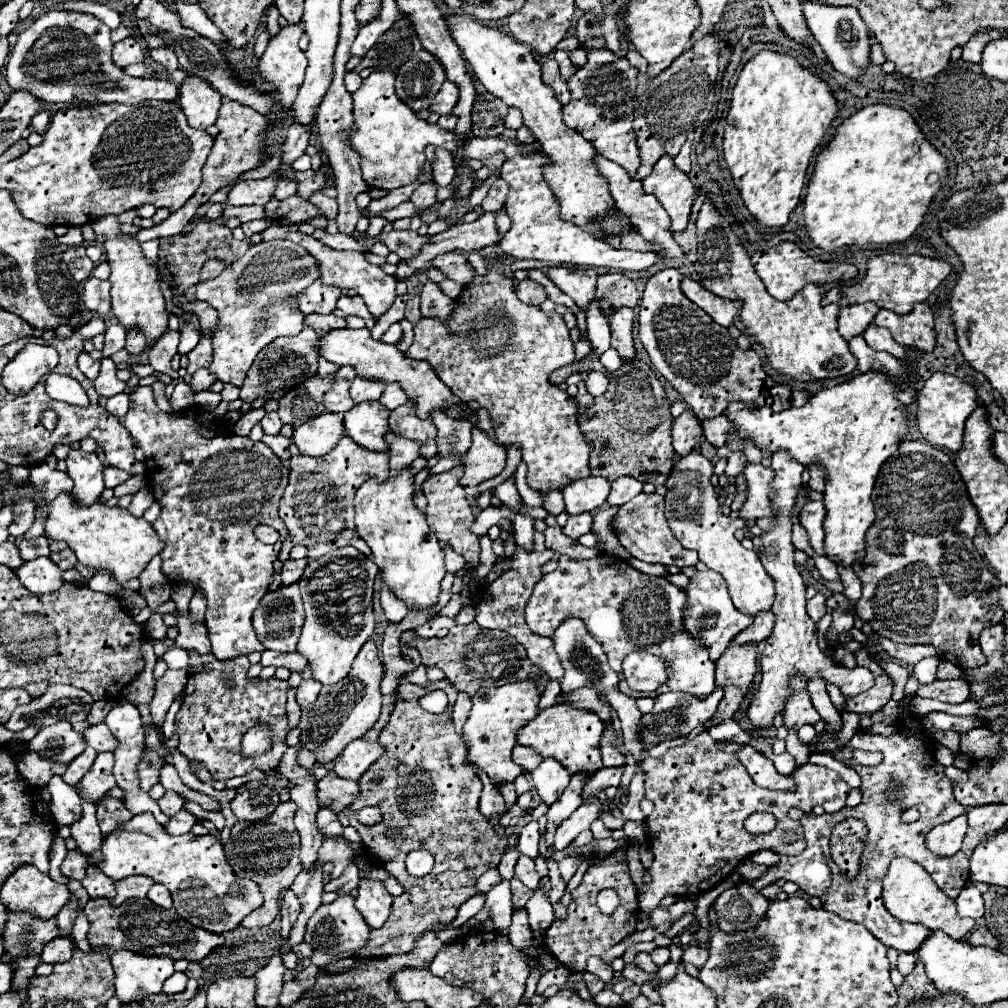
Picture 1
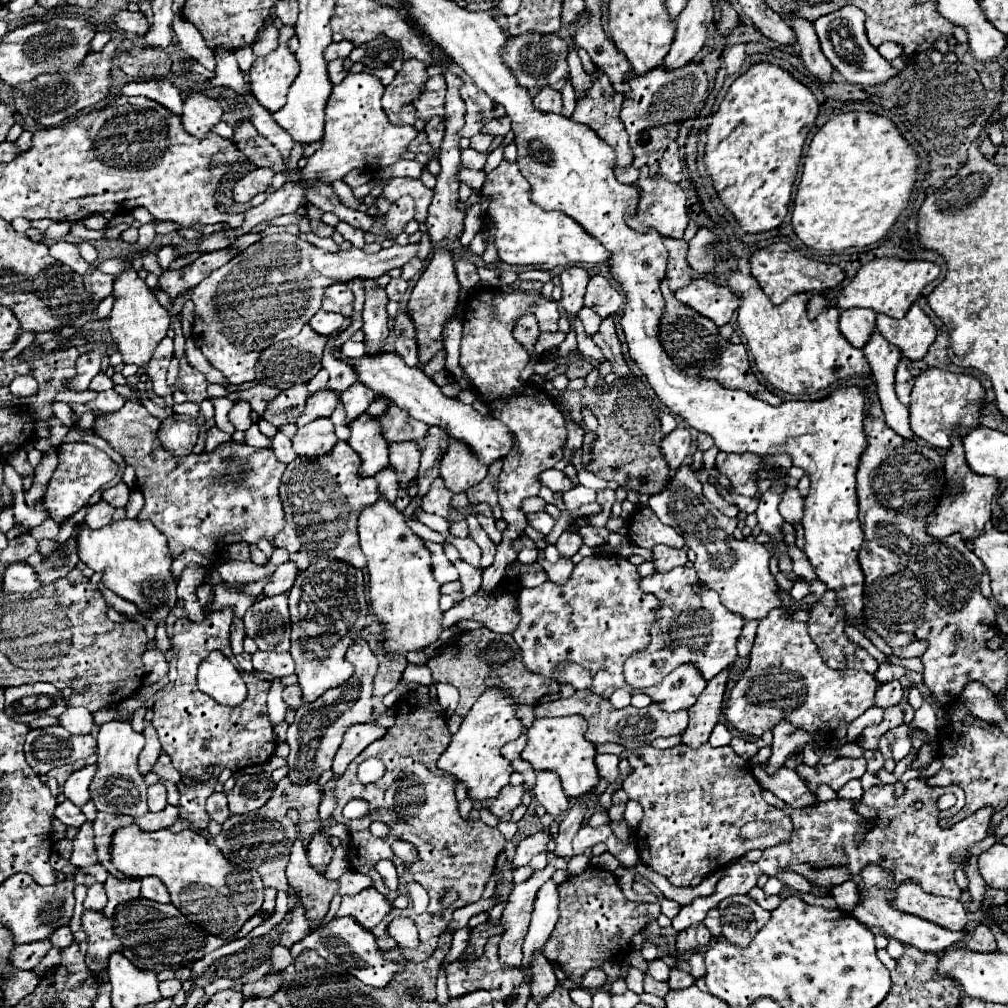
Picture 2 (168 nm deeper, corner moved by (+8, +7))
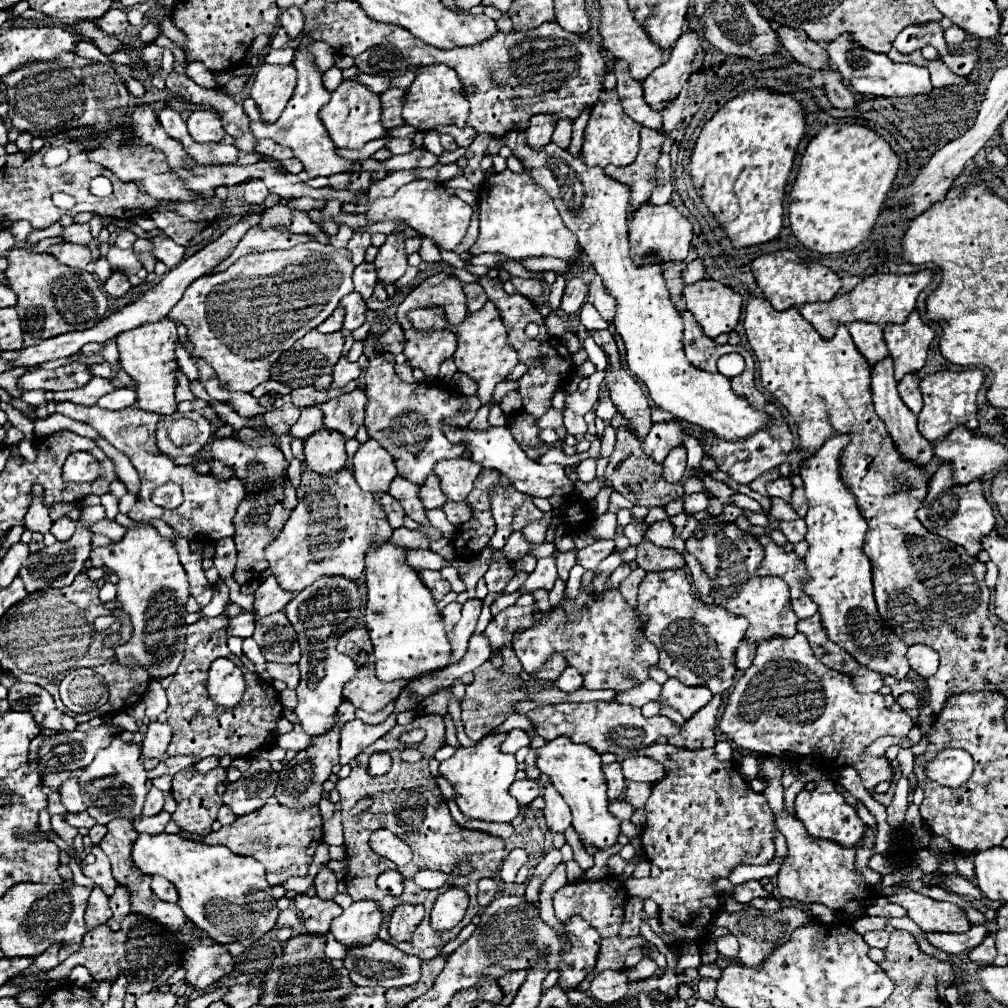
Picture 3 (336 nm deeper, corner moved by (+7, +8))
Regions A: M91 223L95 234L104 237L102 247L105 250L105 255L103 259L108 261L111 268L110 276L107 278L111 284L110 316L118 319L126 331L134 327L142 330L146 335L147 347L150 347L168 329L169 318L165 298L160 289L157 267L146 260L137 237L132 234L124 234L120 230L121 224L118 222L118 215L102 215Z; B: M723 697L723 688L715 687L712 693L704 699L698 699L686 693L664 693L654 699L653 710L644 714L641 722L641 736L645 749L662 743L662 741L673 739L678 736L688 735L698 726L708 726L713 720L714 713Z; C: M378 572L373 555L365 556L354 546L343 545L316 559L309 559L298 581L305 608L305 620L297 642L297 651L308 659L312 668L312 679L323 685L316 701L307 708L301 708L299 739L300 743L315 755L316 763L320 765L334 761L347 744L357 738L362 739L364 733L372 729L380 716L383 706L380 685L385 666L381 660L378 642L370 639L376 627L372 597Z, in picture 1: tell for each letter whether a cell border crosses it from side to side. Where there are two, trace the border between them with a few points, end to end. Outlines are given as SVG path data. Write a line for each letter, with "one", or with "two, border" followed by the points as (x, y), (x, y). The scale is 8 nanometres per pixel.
A: one
B: one
C: two, border (369, 639), (359, 648), (345, 676), (335, 683), (323, 685)

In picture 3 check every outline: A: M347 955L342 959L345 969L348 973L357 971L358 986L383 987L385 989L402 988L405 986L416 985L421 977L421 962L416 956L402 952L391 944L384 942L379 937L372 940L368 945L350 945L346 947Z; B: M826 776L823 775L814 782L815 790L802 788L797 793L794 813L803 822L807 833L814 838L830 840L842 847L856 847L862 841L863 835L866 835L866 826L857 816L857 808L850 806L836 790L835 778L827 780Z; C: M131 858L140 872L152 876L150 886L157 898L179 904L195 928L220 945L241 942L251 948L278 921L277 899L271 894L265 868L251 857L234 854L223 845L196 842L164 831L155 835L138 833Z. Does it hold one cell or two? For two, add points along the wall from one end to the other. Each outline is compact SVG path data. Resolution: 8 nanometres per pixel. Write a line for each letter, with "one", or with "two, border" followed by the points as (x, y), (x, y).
A: one
B: one
C: two, border (151, 875), (155, 874), (164, 877), (175, 888), (179, 903)

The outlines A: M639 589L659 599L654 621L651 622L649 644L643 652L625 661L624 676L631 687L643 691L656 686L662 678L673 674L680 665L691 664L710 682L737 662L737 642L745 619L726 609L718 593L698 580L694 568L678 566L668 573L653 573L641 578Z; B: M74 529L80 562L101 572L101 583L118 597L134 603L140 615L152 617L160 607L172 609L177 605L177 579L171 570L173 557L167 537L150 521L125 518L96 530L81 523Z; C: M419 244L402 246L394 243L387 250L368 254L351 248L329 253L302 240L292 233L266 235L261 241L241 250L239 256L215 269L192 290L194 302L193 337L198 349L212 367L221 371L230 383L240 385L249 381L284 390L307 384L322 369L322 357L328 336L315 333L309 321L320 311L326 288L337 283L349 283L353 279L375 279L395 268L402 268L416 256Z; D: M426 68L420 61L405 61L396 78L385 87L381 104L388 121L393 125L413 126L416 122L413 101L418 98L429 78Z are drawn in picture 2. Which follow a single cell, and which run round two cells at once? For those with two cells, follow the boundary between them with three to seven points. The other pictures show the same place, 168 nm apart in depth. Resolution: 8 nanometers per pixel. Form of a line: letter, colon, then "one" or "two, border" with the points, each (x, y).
A: one
B: one
C: two, border (308, 324), (293, 337), (278, 340), (259, 355), (254, 365), (255, 380)
D: one

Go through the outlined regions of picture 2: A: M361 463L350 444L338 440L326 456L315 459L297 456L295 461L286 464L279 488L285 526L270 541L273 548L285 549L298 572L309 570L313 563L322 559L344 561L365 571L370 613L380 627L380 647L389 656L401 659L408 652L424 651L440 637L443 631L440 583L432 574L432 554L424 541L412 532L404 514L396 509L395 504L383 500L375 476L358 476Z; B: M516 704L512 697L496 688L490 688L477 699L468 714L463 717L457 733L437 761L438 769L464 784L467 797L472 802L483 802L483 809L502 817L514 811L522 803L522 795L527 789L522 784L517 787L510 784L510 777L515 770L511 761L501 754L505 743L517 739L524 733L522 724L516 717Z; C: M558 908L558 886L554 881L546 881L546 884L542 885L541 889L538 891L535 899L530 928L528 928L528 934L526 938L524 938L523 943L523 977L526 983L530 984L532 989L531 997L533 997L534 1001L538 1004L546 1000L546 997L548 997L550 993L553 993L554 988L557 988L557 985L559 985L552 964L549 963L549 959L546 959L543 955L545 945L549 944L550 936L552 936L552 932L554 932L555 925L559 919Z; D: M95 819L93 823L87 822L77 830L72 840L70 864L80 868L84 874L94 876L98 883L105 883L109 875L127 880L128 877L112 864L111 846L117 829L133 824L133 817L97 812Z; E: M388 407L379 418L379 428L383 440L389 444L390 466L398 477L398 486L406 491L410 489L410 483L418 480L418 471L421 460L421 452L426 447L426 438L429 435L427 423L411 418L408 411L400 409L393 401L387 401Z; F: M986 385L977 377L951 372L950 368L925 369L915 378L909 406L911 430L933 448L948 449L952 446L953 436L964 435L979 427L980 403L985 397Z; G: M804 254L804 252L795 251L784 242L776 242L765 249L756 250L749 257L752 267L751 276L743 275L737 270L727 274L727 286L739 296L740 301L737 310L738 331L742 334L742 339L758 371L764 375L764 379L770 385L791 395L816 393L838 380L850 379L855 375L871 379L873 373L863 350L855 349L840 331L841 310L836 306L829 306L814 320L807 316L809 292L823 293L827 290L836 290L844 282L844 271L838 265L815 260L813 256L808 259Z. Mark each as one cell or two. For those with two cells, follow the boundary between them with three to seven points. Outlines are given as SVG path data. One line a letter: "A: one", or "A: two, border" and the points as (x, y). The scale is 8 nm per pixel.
A: two, border (380, 495), (358, 515), (356, 521), (358, 543), (365, 561), (365, 570)
B: two, border (509, 784), (496, 796), (489, 797), (483, 802)
C: two, border (542, 952), (539, 951), (533, 958), (532, 965), (529, 968), (532, 977), (529, 983)
D: two, border (93, 823), (92, 832), (97, 859), (109, 874)
E: two, border (389, 444), (400, 441), (412, 441), (420, 452)
F: one
G: two, border (751, 276), (774, 304), (780, 304), (797, 292), (808, 295)

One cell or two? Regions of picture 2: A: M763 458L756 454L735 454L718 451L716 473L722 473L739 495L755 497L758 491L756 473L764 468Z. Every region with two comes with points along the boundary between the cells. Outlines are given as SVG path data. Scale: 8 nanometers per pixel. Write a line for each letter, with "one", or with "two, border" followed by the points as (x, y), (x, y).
A: one

